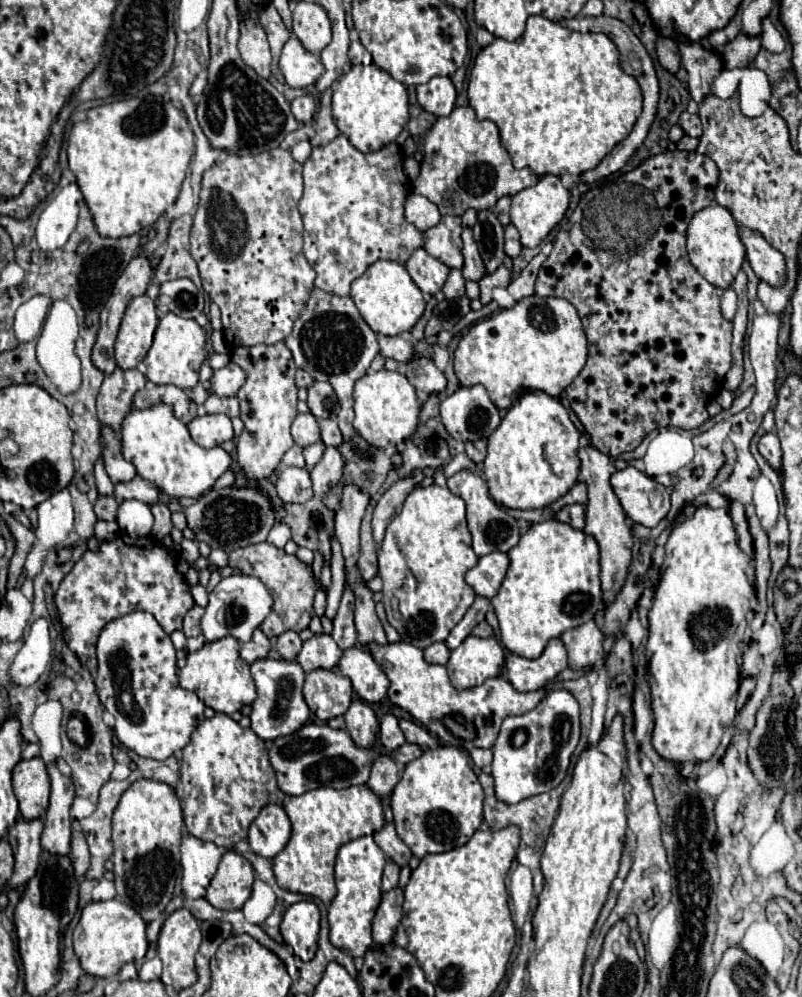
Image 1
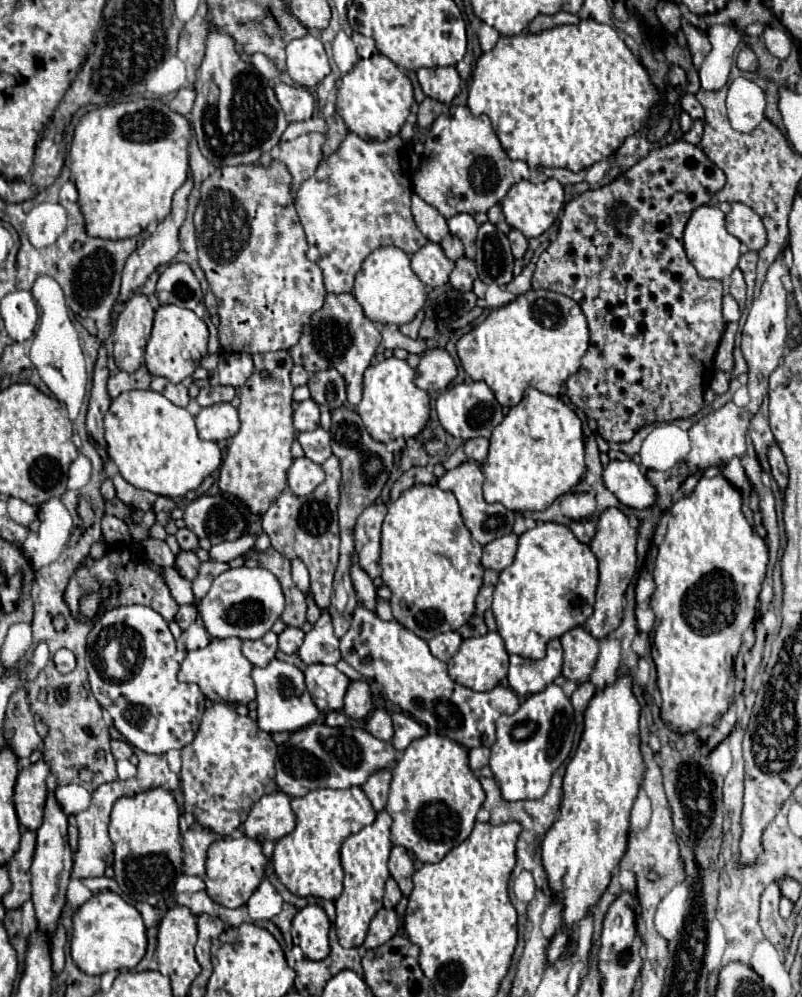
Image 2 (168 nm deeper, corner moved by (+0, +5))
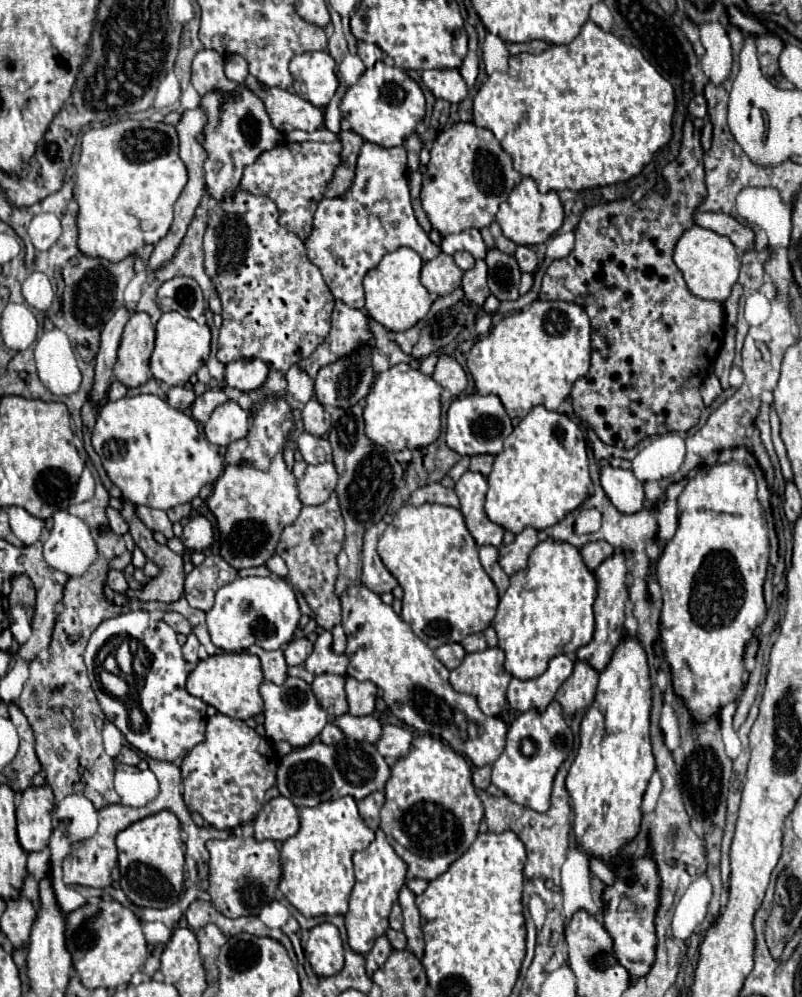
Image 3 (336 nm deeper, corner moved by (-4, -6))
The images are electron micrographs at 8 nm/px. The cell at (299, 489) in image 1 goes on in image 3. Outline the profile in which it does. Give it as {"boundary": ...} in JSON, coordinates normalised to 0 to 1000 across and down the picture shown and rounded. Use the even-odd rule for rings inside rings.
{"boundary":[[[414,464],[401,466],[384,466],[379,478],[372,482],[372,498],[377,507],[399,507],[404,505],[414,490],[419,488],[421,474]]]}

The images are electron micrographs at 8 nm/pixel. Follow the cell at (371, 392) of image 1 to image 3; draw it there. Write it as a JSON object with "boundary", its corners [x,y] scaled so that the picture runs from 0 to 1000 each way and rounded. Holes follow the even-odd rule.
{"boundary":[[[506,364],[491,366],[484,372],[474,374],[464,384],[454,408],[459,440],[489,454],[509,448],[524,450],[541,444],[551,432],[549,394],[551,388],[546,388],[546,384],[539,378],[526,376],[521,370]]]}

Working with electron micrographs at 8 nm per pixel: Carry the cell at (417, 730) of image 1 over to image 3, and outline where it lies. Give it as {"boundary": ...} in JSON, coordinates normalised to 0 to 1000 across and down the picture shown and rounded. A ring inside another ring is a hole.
{"boundary":[[[481,727],[476,733],[476,741],[469,745],[469,751],[479,761],[494,763],[509,757],[514,743],[516,743],[516,735],[509,733],[506,729]]]}

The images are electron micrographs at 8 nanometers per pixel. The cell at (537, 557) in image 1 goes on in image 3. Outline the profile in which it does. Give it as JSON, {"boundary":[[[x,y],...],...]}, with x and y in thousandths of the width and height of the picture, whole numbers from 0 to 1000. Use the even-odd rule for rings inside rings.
{"boundary":[[[691,541],[671,545],[658,559],[658,569],[636,579],[636,589],[616,619],[621,649],[631,653],[628,671],[638,679],[663,681],[681,673],[691,657],[716,657],[741,637],[738,607],[743,597],[746,585],[728,567],[721,549]]]}

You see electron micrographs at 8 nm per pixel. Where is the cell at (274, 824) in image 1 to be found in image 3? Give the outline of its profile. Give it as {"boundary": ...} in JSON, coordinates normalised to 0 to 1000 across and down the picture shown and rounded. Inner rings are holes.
{"boundary":[[[357,799],[334,803],[317,823],[319,844],[357,844],[372,836],[372,811]]]}

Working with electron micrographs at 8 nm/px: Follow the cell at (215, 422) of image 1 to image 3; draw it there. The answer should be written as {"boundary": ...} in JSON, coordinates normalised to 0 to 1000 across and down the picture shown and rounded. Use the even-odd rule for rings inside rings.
{"boundary":[[[294,402],[277,404],[277,408],[269,408],[257,422],[254,434],[262,444],[284,448],[287,444],[299,442],[309,436],[309,414],[299,410]]]}

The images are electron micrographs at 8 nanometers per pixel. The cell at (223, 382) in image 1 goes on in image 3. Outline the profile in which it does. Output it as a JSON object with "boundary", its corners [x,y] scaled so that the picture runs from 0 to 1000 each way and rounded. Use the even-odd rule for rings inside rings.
{"boundary":[[[324,360],[292,362],[282,366],[279,382],[284,388],[299,390],[302,394],[312,394],[327,388],[327,384],[332,382],[332,376],[334,376],[334,368]]]}

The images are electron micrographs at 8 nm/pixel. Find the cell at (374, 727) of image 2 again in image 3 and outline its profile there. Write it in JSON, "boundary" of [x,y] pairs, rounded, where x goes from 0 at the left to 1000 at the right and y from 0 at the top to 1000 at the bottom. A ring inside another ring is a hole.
{"boundary":[[[424,717],[416,721],[416,727],[426,729],[429,737],[444,743],[459,743],[459,745],[469,745],[476,737],[476,727],[471,721],[466,721],[464,717],[456,719],[439,719],[439,717]]]}

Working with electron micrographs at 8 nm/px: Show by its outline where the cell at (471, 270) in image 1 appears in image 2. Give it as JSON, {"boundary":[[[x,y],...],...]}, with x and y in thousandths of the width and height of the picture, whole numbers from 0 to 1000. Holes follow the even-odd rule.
{"boundary":[[[571,215],[566,219],[559,221],[561,227],[561,235],[571,237],[581,249],[581,257],[591,259],[594,255],[594,233],[596,233],[596,225],[591,223],[591,219],[586,215]]]}

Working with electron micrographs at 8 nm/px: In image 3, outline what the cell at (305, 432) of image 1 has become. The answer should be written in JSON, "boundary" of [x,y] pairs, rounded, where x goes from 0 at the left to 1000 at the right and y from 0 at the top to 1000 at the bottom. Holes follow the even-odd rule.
{"boundary":[[[384,402],[379,406],[377,422],[379,422],[379,432],[394,438],[406,436],[411,430],[411,414],[397,402]]]}

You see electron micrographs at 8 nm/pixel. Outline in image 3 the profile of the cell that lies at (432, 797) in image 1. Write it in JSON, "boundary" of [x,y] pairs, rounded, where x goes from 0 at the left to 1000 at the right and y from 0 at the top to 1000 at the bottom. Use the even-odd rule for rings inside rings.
{"boundary":[[[536,737],[516,739],[511,755],[489,767],[486,785],[481,785],[479,797],[481,797],[481,805],[474,813],[474,821],[476,821],[474,831],[481,836],[481,842],[491,850],[494,858],[509,868],[509,876],[506,876],[509,882],[526,880],[531,884],[539,884],[546,878],[551,878],[591,846],[596,838],[596,827],[603,819],[601,803],[596,801],[594,791],[589,787],[586,765],[581,763],[581,759],[576,759],[556,745]]]}

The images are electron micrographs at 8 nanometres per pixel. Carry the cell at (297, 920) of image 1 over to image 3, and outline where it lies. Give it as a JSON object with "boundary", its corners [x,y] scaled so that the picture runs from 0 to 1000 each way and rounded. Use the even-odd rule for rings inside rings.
{"boundary":[[[414,926],[392,928],[384,934],[379,958],[394,978],[419,978],[429,970],[429,952],[421,932]]]}

